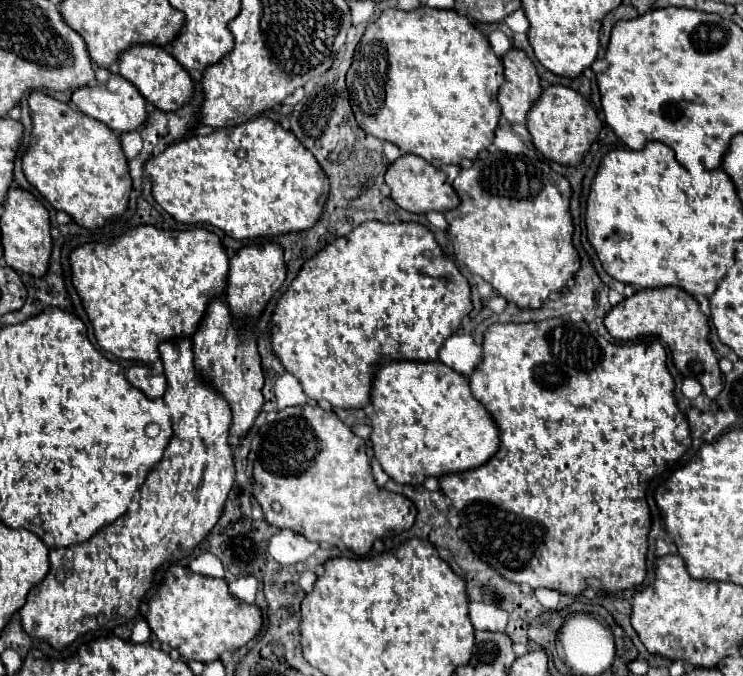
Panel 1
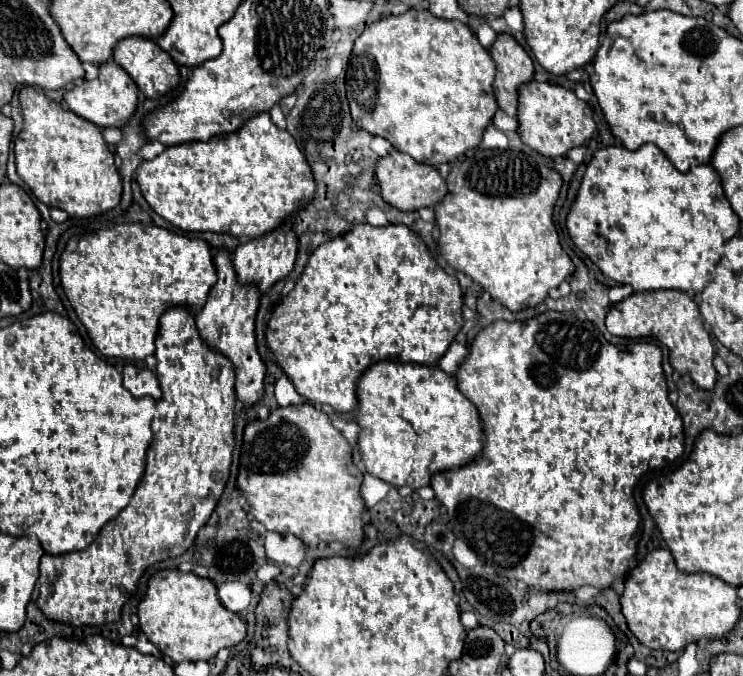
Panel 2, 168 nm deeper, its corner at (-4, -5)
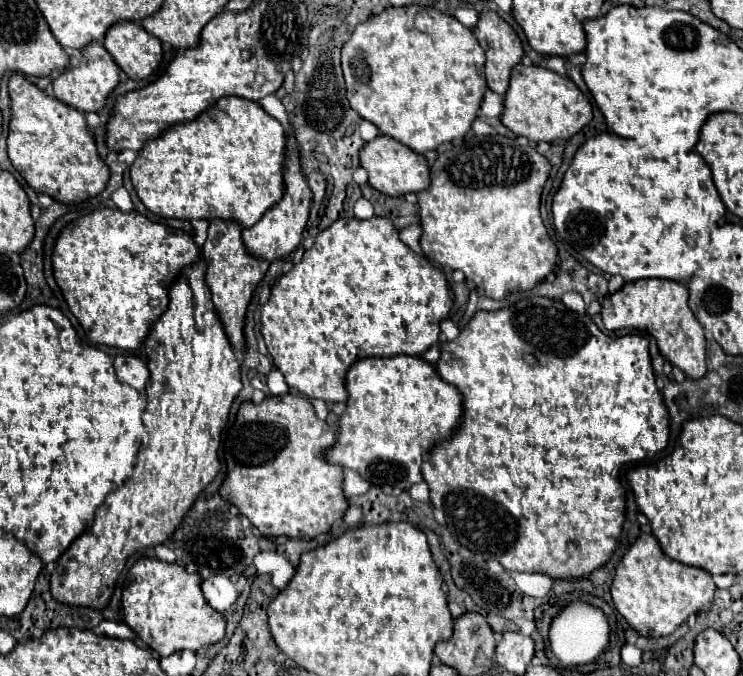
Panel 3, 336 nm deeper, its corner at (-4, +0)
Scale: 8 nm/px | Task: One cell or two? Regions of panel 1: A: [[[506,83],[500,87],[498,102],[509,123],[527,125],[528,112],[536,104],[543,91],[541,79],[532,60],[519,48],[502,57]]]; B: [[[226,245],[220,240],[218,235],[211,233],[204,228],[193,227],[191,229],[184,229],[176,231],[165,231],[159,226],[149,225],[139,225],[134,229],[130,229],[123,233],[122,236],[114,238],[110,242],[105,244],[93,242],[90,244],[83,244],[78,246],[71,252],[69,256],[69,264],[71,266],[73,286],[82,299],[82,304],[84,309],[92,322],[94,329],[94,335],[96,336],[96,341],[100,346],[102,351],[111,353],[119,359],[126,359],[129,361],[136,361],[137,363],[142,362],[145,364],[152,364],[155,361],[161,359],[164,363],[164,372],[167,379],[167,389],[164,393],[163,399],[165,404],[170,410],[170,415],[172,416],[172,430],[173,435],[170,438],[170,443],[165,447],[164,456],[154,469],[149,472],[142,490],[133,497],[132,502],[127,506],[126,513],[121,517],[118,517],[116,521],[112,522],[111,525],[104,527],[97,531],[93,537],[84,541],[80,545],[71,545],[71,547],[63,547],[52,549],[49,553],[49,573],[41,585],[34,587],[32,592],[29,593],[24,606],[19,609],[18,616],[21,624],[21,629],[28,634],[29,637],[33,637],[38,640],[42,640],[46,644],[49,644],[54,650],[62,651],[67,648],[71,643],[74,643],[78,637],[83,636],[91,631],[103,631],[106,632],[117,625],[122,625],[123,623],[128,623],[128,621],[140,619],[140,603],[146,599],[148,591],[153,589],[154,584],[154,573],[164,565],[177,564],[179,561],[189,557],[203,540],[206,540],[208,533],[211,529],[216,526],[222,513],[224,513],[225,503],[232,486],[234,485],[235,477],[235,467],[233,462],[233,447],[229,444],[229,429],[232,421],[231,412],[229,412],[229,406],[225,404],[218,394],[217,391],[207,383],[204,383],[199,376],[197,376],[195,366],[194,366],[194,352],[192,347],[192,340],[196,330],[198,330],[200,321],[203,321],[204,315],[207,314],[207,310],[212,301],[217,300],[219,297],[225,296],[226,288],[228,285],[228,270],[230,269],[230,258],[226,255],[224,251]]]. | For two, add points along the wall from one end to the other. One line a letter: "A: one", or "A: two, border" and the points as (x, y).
A: one
B: two, border (189, 339), (164, 341), (158, 347), (160, 358)

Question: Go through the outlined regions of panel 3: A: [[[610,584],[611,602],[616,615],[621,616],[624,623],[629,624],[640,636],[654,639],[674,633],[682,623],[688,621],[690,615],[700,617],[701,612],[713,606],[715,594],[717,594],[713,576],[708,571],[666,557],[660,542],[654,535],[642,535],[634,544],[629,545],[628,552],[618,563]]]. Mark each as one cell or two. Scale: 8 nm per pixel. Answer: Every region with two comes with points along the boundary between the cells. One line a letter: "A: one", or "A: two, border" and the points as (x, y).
A: one

